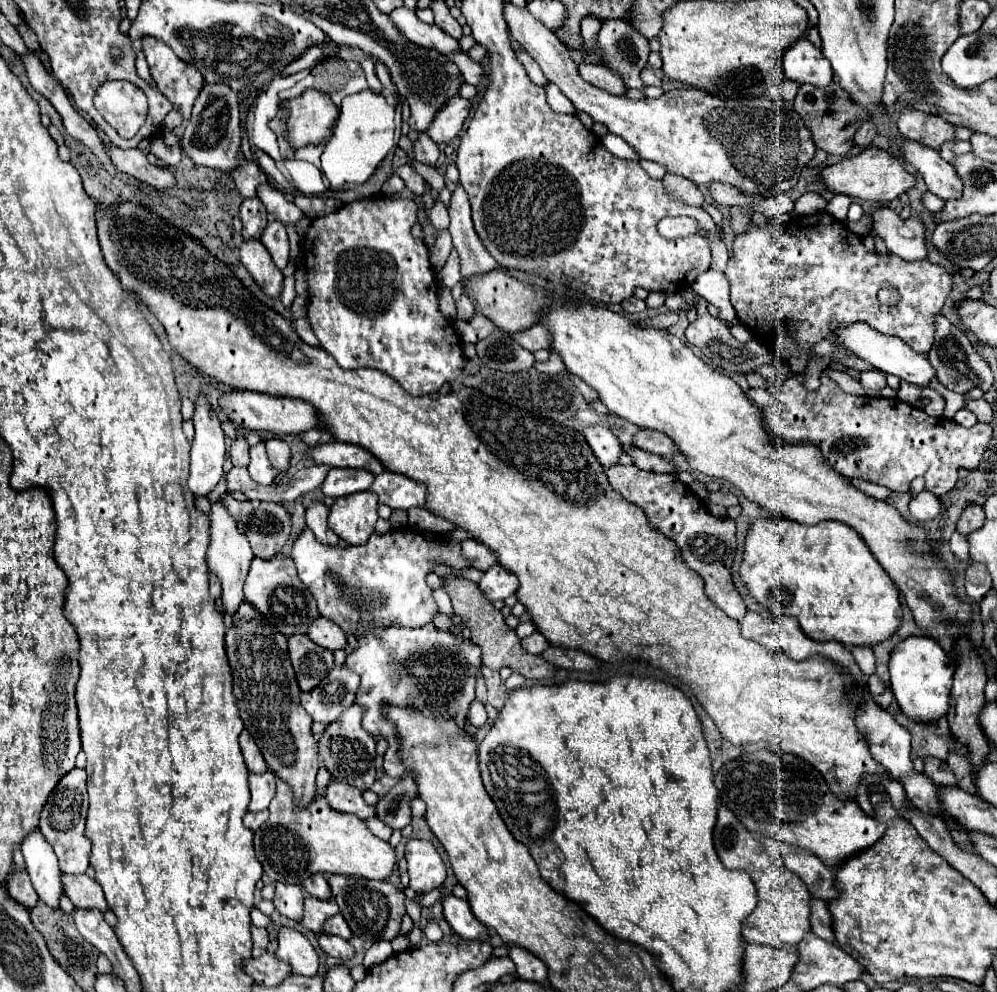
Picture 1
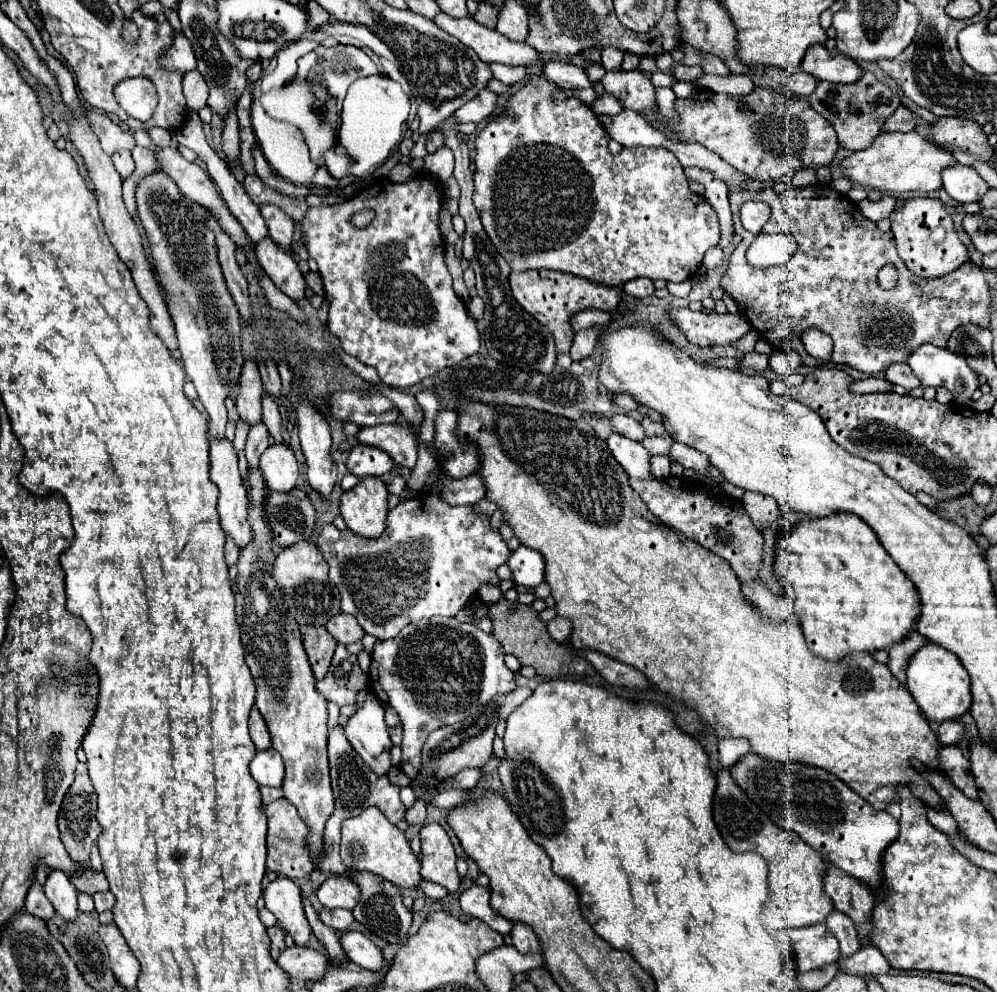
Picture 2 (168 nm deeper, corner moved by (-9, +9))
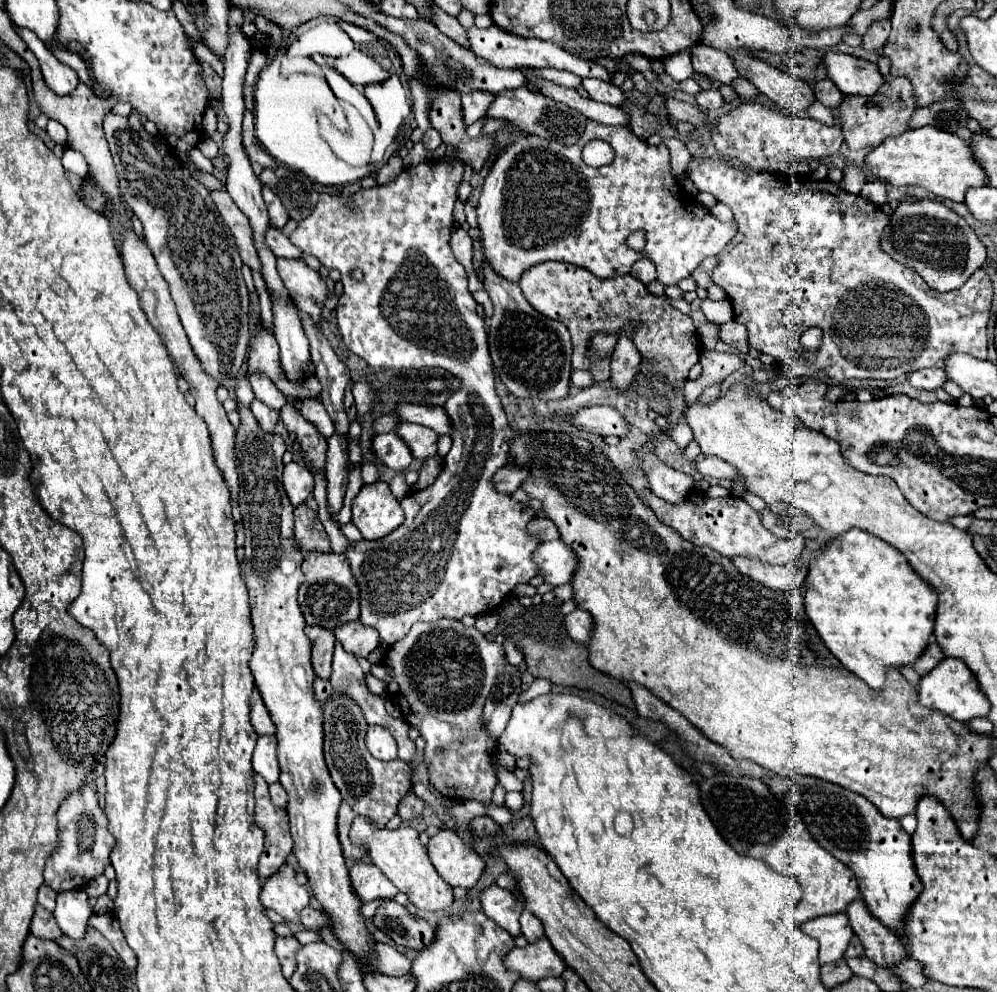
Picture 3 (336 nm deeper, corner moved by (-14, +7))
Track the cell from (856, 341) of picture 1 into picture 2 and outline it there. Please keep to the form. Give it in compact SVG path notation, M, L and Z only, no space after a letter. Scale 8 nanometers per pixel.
M921 345L919 349L915 349L911 353L907 363L913 369L913 373L921 379L923 387L947 387L955 395L957 403L971 399L973 391L979 387L979 377L967 365L967 359L957 355L957 353L951 353L949 349L941 349L941 347L935 347L935 345Z

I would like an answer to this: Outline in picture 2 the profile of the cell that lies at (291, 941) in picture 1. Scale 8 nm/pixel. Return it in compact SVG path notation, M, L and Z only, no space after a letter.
M277 877L263 891L263 899L265 907L277 917L279 925L295 939L295 943L307 945L311 927L305 919L301 887L287 877Z

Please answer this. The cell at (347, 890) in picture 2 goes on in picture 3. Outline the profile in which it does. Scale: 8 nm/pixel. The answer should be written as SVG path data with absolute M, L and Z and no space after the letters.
M354 863L350 869L350 885L360 903L368 903L374 899L394 899L398 895L394 883L372 863Z

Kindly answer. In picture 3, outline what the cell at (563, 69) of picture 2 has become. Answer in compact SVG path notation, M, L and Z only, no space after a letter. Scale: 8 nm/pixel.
M582 79L582 87L590 93L590 97L594 101L600 101L600 103L610 103L610 105L620 105L624 101L624 93L620 87L608 83L608 81L602 81L602 79Z

